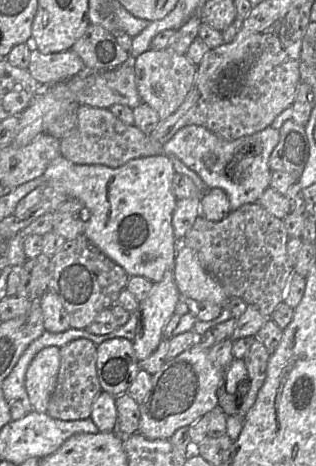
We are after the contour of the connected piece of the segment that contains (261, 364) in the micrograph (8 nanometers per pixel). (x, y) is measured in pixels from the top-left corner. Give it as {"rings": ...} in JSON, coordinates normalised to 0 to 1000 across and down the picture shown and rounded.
{"rings":[[[788,721],[788,725],[797,725],[797,734],[782,762],[769,768],[785,796],[788,835],[769,863],[756,863],[753,878],[756,895],[766,899],[810,861],[813,845],[842,811],[845,781],[858,762],[810,721]]]}

